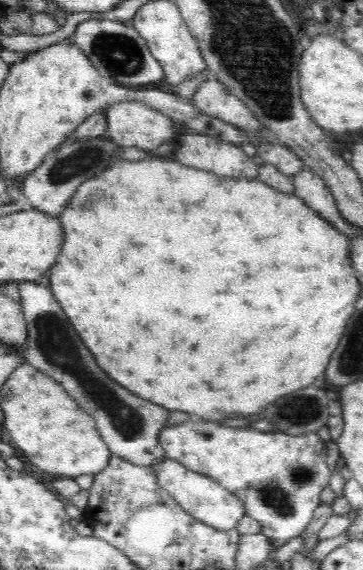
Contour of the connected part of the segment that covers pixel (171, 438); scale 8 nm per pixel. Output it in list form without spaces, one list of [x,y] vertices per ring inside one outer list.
[[[192,419],[172,427],[161,427],[156,440],[168,458],[180,462],[189,470],[215,479],[229,493],[239,497],[245,515],[257,520],[264,536],[272,540],[272,544],[268,543],[271,550],[291,538],[301,536],[311,522],[315,509],[325,503],[321,491],[329,487],[331,470],[325,463],[325,441],[313,431],[293,436],[275,430],[259,432],[253,428],[225,428],[213,422]]]

